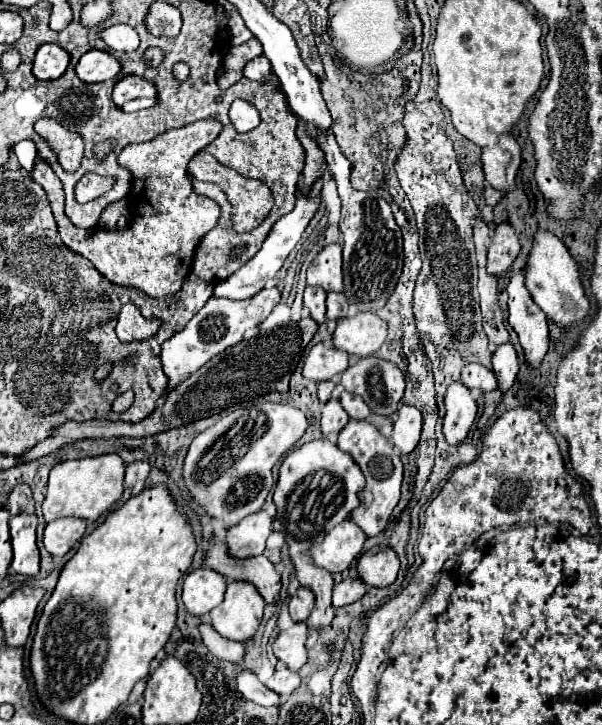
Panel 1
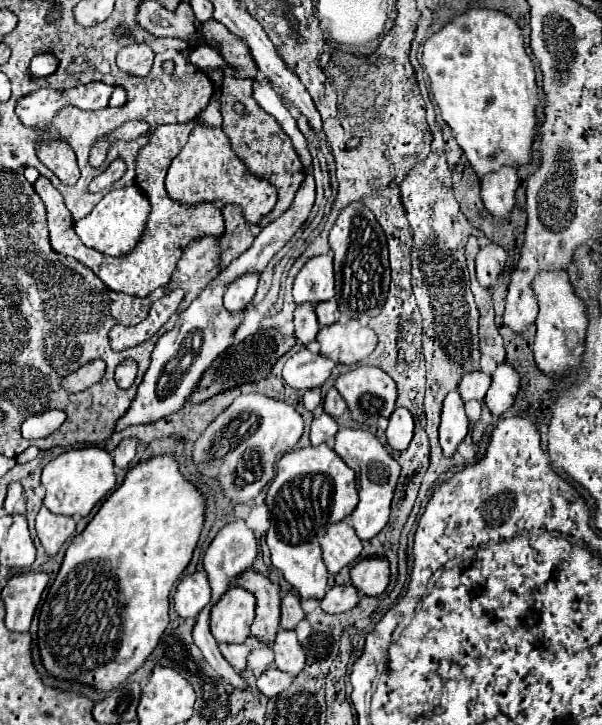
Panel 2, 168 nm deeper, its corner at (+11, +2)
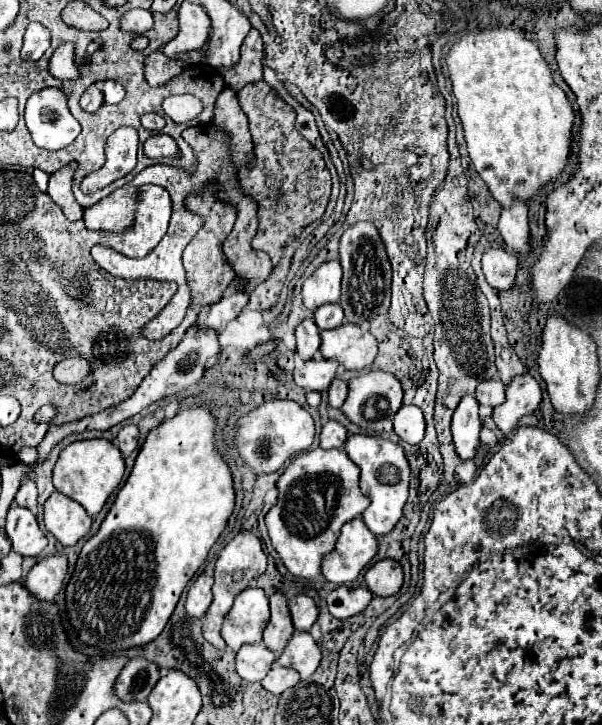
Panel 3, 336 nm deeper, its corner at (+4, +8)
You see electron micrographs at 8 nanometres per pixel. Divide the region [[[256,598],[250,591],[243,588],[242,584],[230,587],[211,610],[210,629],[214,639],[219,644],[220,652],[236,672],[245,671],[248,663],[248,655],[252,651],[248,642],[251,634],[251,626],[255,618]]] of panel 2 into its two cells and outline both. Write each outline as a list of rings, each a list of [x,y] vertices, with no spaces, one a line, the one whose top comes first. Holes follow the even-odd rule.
[[[242,584],[230,587],[211,610],[210,629],[219,643],[248,642],[255,618],[256,598]]]
[[[244,642],[242,644],[219,643],[220,652],[236,672],[245,671],[248,663],[248,655],[252,651],[251,644]]]

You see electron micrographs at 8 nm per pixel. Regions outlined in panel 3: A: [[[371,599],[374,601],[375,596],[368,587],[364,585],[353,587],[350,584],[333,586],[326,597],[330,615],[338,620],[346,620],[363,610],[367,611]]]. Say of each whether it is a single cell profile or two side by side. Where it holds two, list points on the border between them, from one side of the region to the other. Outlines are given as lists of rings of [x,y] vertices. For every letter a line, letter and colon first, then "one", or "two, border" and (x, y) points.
A: one

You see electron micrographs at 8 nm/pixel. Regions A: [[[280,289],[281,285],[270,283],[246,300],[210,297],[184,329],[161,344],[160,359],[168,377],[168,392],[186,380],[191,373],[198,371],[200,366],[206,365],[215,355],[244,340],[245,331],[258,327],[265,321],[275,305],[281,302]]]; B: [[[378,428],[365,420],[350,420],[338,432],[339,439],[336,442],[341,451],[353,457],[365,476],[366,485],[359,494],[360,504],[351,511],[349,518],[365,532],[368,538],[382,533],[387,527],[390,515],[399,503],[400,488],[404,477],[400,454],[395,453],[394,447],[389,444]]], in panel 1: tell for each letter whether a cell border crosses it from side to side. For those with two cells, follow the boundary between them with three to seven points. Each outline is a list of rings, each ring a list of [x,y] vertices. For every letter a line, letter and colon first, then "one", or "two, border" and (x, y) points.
A: one
B: one

